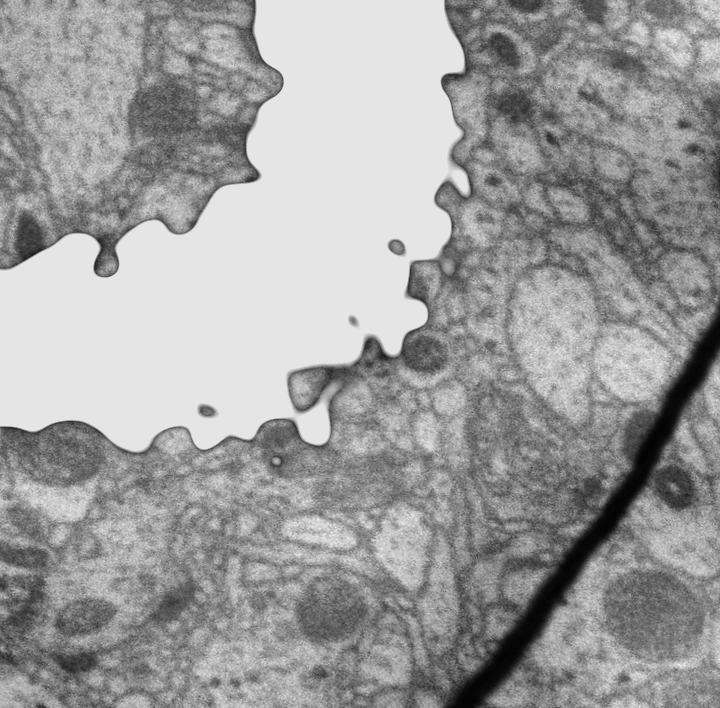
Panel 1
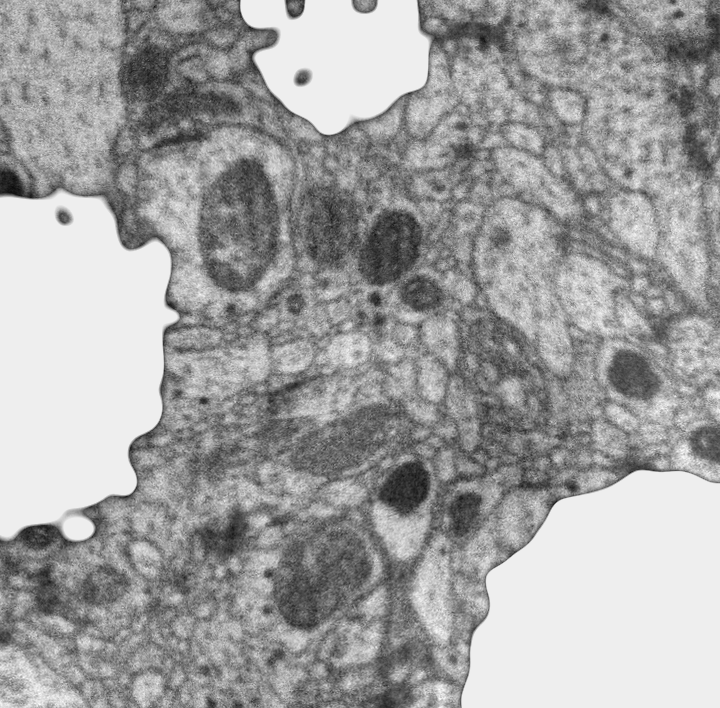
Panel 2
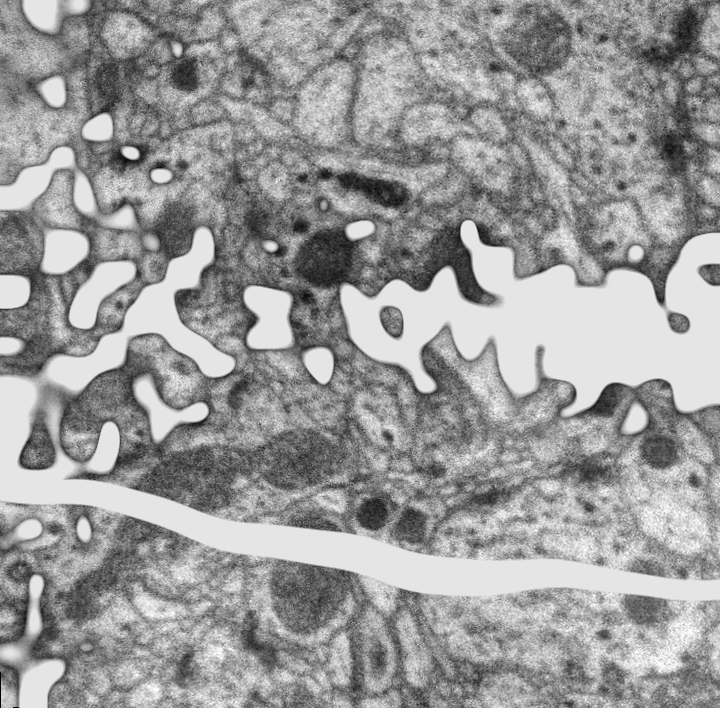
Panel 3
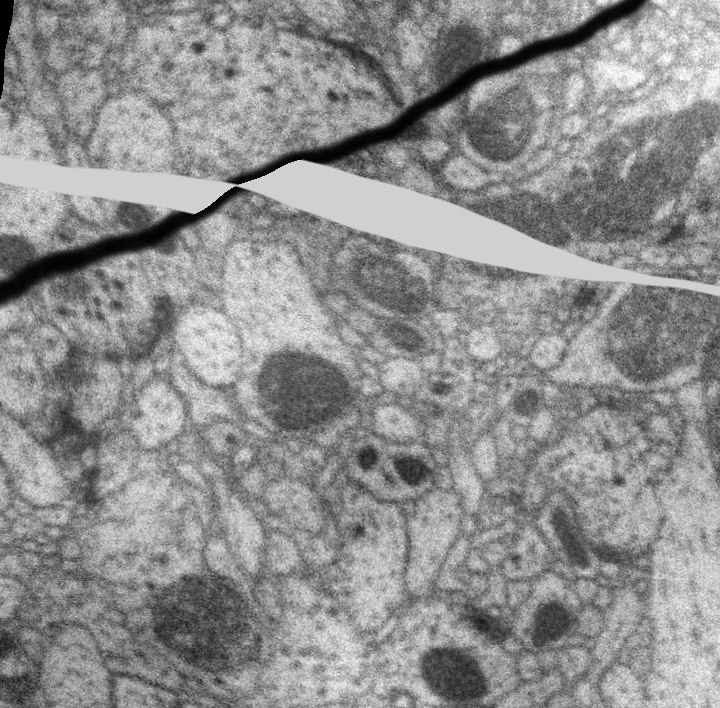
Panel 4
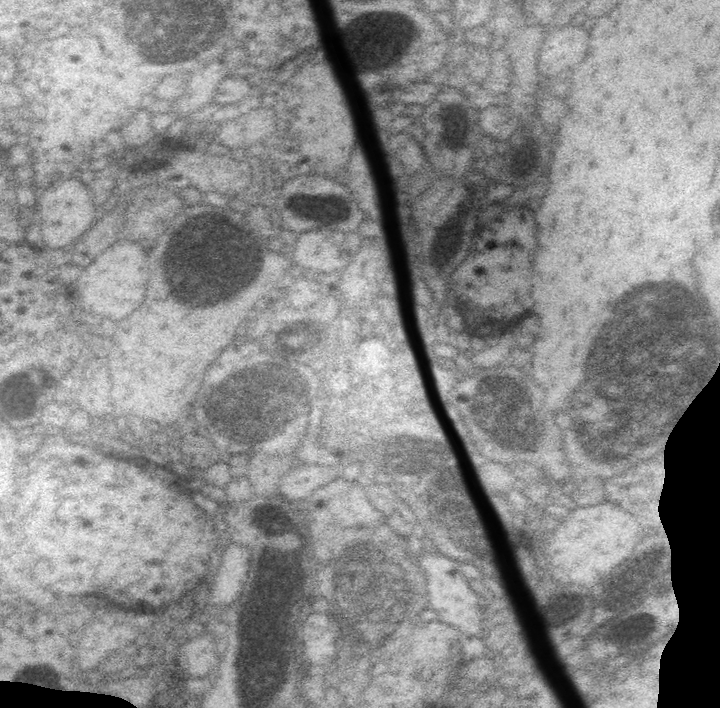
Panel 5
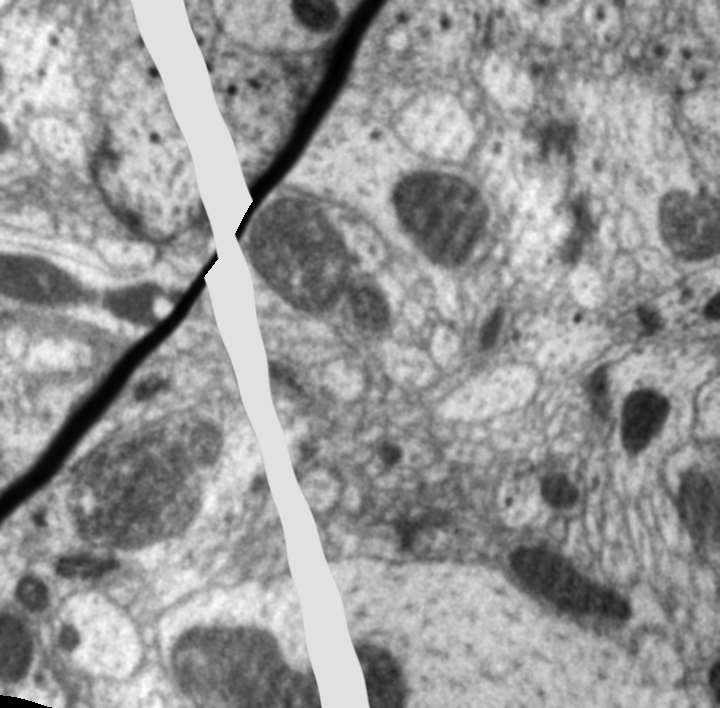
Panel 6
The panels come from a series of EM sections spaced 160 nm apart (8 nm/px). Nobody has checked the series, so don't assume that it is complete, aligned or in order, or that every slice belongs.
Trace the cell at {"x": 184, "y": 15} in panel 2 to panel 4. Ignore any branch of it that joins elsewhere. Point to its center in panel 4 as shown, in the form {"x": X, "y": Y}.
{"x": 624, "y": 693}

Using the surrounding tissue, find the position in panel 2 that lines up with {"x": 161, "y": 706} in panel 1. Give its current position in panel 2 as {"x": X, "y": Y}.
{"x": 163, "y": 691}

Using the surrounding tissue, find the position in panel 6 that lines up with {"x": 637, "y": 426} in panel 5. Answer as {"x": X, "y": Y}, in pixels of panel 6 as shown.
{"x": 230, "y": 696}

